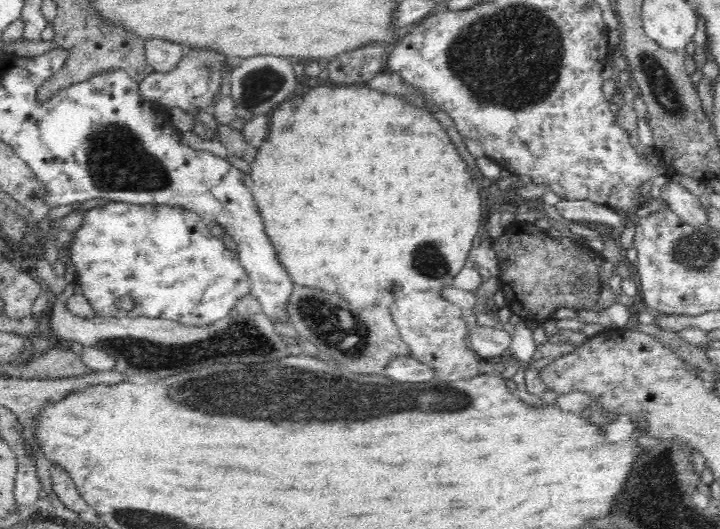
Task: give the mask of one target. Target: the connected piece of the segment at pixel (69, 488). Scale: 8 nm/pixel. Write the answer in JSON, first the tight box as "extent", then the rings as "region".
{"extent":[50,461,90,512],"region":[[[52,461],[50,464],[51,483],[57,498],[69,509],[74,512],[82,512],[90,509],[89,504],[84,500],[83,494],[71,471],[67,470],[63,463]]]}

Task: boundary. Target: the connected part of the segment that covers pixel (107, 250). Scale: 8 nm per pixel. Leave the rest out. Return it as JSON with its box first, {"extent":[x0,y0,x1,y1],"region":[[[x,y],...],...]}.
{"extent":[71,201,251,325],"region":[[[110,201],[103,207],[94,207],[85,214],[84,222],[77,226],[76,238],[72,240],[71,253],[72,261],[78,272],[78,280],[84,288],[84,297],[88,299],[92,308],[99,316],[115,318],[152,318],[172,320],[186,325],[210,325],[226,316],[230,310],[236,307],[238,300],[251,292],[251,281],[248,272],[240,263],[240,256],[232,253],[218,236],[212,236],[208,226],[199,214],[182,207],[171,207],[166,205],[133,205]]]}

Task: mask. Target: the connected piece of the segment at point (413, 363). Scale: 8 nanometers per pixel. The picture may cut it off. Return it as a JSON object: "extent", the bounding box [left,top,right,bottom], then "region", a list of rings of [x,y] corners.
{"extent":[385,356,437,382],"region":[[[413,356],[400,357],[396,361],[390,362],[385,370],[385,375],[398,382],[430,382],[437,378],[437,370],[416,360]]]}

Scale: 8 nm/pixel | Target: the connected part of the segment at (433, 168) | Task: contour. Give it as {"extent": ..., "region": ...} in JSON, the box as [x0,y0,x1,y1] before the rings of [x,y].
{"extent":[251,79,484,308],"region":[[[323,79],[314,82],[313,87],[306,93],[292,96],[275,108],[267,137],[262,140],[255,158],[251,161],[251,177],[254,181],[252,190],[264,221],[266,234],[293,287],[320,290],[322,294],[336,292],[336,294],[342,294],[346,302],[356,304],[356,308],[364,308],[364,304],[370,304],[370,298],[372,302],[376,302],[378,292],[380,294],[384,294],[386,290],[390,292],[392,286],[394,290],[400,288],[404,295],[430,290],[441,292],[442,289],[448,287],[448,284],[452,284],[454,278],[465,267],[469,266],[467,260],[473,249],[474,240],[483,230],[480,228],[482,218],[484,218],[483,198],[479,186],[474,184],[468,164],[460,157],[446,131],[430,112],[427,110],[422,112],[422,110],[425,109],[410,106],[400,96],[381,94],[375,90],[372,92],[372,89],[365,85],[354,85],[348,88],[348,86],[326,83]]]}

